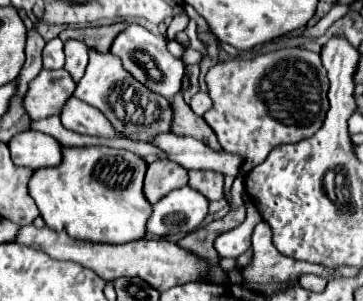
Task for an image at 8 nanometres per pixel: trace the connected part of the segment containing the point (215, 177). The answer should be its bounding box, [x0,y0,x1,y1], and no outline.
[188,169,224,201]

